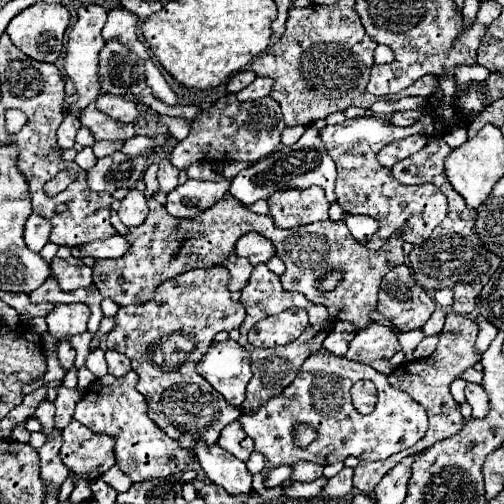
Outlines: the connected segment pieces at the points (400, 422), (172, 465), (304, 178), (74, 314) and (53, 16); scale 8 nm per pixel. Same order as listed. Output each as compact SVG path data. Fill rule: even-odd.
M325 348L303 362L297 378L281 394L269 398L257 410L243 412L239 422L245 434L253 438L255 450L263 452L269 468L297 464L301 460L327 466L345 460L347 456L357 456L359 460L383 460L413 446L427 432L427 414L423 412L423 406L405 392L393 388L385 374L365 362L335 356ZM357 380L371 380L377 388L379 402L369 416L359 414L351 404L349 390ZM299 424L313 426L317 432L317 438L307 448L295 444L295 428Z
M129 372L121 378L105 374L97 378L89 388L85 398L75 408L75 420L85 424L87 428L117 436L115 444L115 460L121 472L125 472L133 482L165 478L175 472L183 472L189 462L193 462L193 454L183 450L175 440L171 440L159 426L155 426L147 416L145 396L137 392L137 374Z
M307 126L303 136L291 144L291 146L283 146L281 150L275 150L271 156L267 156L265 160L261 160L259 164L253 164L245 170L241 170L235 178L233 184L229 188L229 194L235 196L241 204L249 206L257 200L267 200L271 194L279 192L279 190L287 190L287 188L309 188L309 186L321 186L327 194L327 200L333 202L335 194L335 178L337 178L337 168L335 162L327 156L323 142L319 140L319 132L313 126Z
M57 304L47 314L49 334L57 340L63 340L63 336L75 336L87 332L87 320L89 320L89 308L87 304Z
M37 2L33 6L29 6L27 10L23 10L21 14L17 14L9 26L7 26L7 34L11 36L13 44L25 52L27 56L31 56L33 60L39 62L55 62L61 48L63 48L63 34L69 26L69 10L63 4L47 4L47 2Z

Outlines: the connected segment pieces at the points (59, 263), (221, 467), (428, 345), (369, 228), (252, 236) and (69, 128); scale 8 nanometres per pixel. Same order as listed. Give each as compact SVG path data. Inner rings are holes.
M73 256L67 260L53 258L49 268L51 268L49 278L53 278L63 292L87 288L93 284L93 278L91 278L93 270L89 266L85 266L83 260L79 260L79 258L73 258Z
M197 444L195 446L195 456L201 464L201 468L205 470L207 478L225 488L229 494L233 496L243 496L249 494L251 488L251 474L247 472L245 462L237 460L235 456L231 456L227 450L215 446L205 446L205 444Z
M433 334L433 336L425 336L425 338L417 344L417 348L415 348L413 356L415 356L415 358L427 358L427 356L435 350L437 340L439 340L439 336L437 336L437 334Z
M347 214L345 216L345 224L347 224L347 228L349 228L349 232L351 232L351 236L355 240L367 240L367 238L371 238L377 232L375 218L371 218L371 216Z
M249 232L237 240L233 252L237 256L253 258L253 264L259 264L259 262L267 262L275 254L275 248L273 248L271 240L267 240L265 236L257 234L257 232Z
M65 116L65 120L61 122L59 130L57 130L57 142L59 146L65 150L65 148L73 148L75 144L75 134L77 130L81 128L81 122L73 116Z

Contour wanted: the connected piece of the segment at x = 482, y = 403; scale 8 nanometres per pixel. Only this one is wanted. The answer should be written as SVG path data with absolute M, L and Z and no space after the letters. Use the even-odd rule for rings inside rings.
M467 384L465 396L473 408L473 418L485 418L489 412L489 396L485 388L481 384Z

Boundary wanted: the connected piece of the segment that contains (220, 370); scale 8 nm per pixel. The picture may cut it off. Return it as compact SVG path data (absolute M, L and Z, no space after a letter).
M213 342L209 352L199 360L197 372L225 396L233 406L245 400L245 388L251 380L251 358L237 342Z

